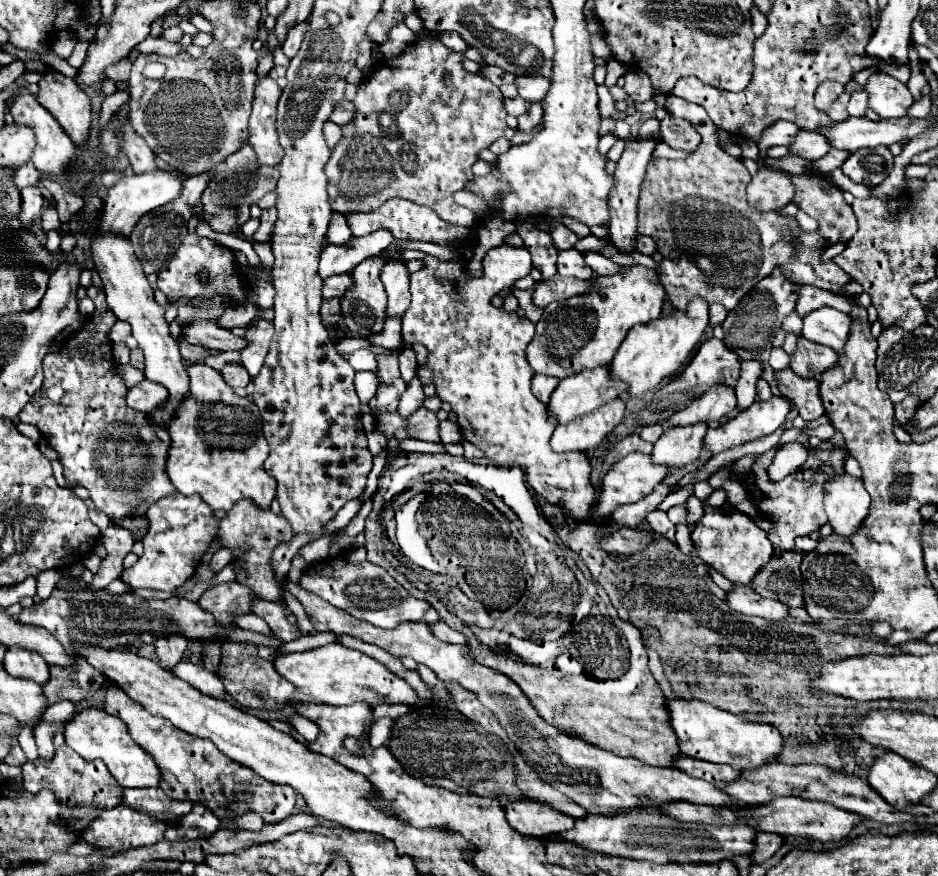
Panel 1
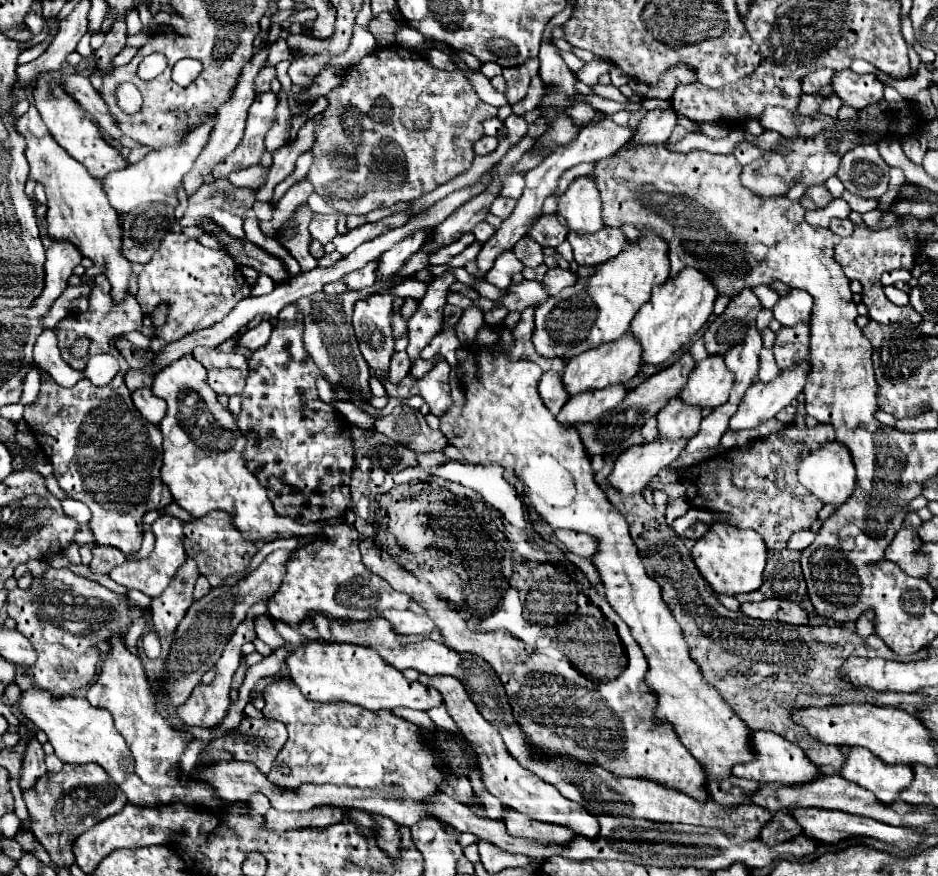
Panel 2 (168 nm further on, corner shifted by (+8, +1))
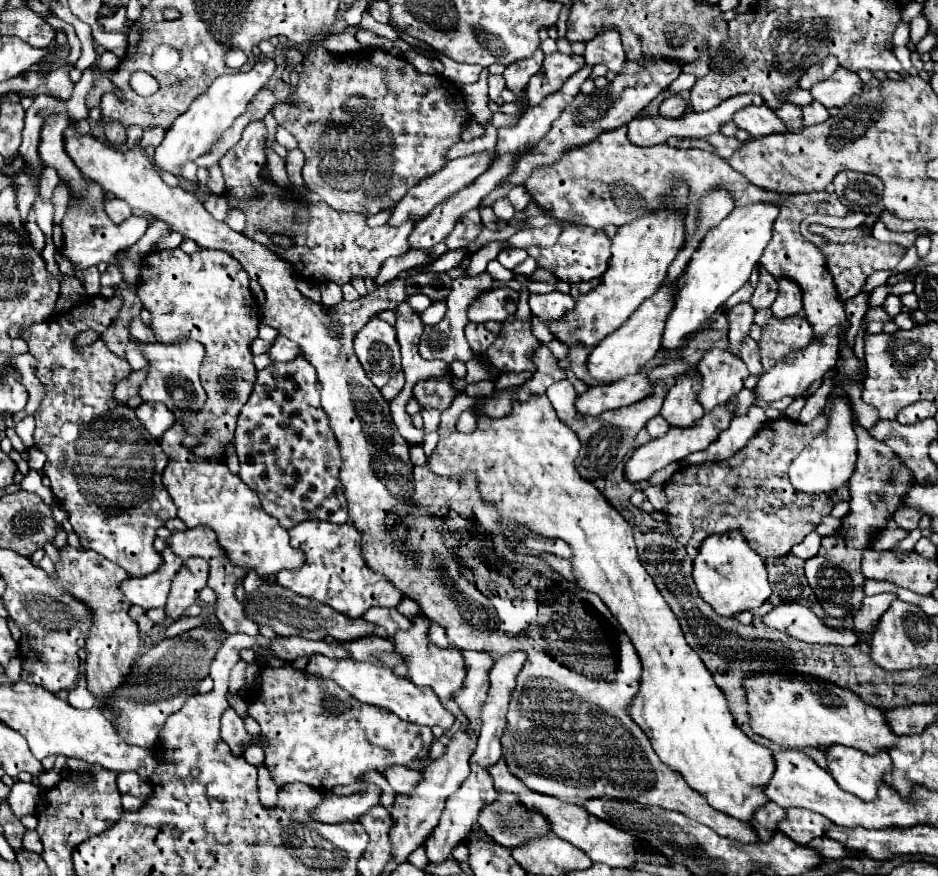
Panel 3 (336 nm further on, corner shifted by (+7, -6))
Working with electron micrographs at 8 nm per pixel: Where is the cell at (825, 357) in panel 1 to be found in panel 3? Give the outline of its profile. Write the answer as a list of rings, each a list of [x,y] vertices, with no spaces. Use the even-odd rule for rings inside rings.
[[[772,318],[766,328],[762,328],[760,350],[762,350],[762,366],[764,370],[774,368],[788,354],[806,348],[814,340],[814,330],[806,322],[806,318],[788,318],[786,322],[778,322]]]

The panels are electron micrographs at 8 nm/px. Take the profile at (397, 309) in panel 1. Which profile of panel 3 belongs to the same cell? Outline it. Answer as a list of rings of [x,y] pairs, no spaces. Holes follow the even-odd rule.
[[[504,156],[504,158],[500,158],[492,168],[488,168],[488,170],[482,174],[482,178],[476,178],[470,186],[466,186],[466,190],[460,190],[460,194],[454,194],[454,198],[450,198],[450,202],[444,202],[442,206],[438,206],[438,210],[432,210],[426,218],[422,218],[422,222],[416,222],[416,224],[414,224],[414,230],[412,230],[410,238],[408,238],[410,248],[412,248],[412,250],[430,250],[430,246],[434,246],[434,242],[444,240],[444,238],[452,232],[454,224],[456,224],[466,212],[478,208],[478,202],[480,202],[486,194],[490,194],[490,190],[494,190],[494,186],[500,186],[500,184],[506,180],[506,174],[510,174],[510,166],[514,166],[514,162],[516,162],[516,156]]]

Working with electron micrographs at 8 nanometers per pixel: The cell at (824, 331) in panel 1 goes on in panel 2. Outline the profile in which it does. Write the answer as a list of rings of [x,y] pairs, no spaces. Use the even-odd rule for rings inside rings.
[[[789,289],[785,297],[779,297],[779,301],[773,307],[773,317],[781,325],[797,325],[801,321],[809,323],[813,309],[813,297],[807,291],[801,289]]]

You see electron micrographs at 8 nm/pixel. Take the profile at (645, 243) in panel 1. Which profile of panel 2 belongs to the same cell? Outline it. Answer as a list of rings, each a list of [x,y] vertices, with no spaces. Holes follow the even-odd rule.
[[[603,227],[597,233],[579,233],[569,231],[567,235],[577,265],[599,265],[605,259],[613,259],[623,249],[627,241],[625,235],[617,227]]]

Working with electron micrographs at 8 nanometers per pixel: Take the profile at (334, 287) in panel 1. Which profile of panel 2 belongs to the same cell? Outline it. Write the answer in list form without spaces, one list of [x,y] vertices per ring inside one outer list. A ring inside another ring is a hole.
[[[377,259],[367,263],[363,269],[357,269],[349,275],[345,275],[345,283],[349,285],[349,289],[363,289],[363,287],[369,287],[373,285],[373,271],[377,269]]]

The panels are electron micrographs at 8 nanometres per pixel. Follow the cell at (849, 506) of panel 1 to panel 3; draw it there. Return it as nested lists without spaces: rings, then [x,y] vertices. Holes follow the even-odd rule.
[[[836,398],[828,428],[816,436],[790,464],[790,482],[796,490],[806,494],[828,494],[846,486],[854,474],[856,462],[856,434],[852,430],[852,406],[846,398]]]

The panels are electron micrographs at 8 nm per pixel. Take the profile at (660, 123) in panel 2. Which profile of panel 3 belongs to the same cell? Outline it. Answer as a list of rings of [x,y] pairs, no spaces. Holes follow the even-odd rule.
[[[670,96],[668,100],[664,100],[660,104],[660,116],[664,116],[664,118],[680,118],[684,114],[684,110],[686,110],[686,104],[688,102],[684,98]]]

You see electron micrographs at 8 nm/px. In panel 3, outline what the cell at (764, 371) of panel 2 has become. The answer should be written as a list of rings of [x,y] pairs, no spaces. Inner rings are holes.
[[[750,338],[750,342],[746,342],[746,346],[742,346],[742,360],[748,366],[750,374],[754,374],[754,376],[764,374],[764,368],[762,368],[762,362],[760,362],[760,348],[758,348],[756,340]]]

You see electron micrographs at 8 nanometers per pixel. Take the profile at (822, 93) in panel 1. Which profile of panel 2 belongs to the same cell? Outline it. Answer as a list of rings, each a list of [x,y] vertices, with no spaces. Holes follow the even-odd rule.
[[[819,69],[819,71],[809,73],[809,75],[803,79],[803,83],[801,83],[803,93],[813,93],[813,95],[819,93],[821,87],[829,85],[831,77],[833,77],[833,71],[829,71],[829,69]]]

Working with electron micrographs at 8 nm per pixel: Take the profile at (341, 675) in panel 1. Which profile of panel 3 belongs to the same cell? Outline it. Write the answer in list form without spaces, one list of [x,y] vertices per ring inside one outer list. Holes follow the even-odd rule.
[[[312,654],[308,658],[304,674],[308,678],[314,678],[314,676],[330,678],[338,686],[342,686],[346,692],[350,692],[356,700],[394,712],[398,718],[406,722],[416,722],[416,724],[430,726],[430,728],[440,726],[444,730],[448,730],[454,724],[454,714],[450,714],[440,704],[440,698],[434,694],[434,690],[418,688],[410,680],[394,676],[388,666],[374,666],[370,662],[354,662],[352,658],[326,658],[322,654]]]

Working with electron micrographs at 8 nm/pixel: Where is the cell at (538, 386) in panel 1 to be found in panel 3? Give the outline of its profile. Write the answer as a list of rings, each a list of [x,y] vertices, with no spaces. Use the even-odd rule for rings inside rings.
[[[560,380],[560,382],[554,382],[548,390],[546,390],[556,414],[558,414],[558,420],[564,422],[568,428],[572,428],[576,432],[576,436],[580,438],[582,442],[582,448],[580,448],[580,458],[576,460],[576,466],[578,466],[578,472],[584,476],[584,478],[598,478],[598,476],[606,476],[610,474],[610,470],[614,470],[622,458],[628,454],[628,450],[634,446],[634,438],[636,434],[646,426],[646,422],[650,418],[654,418],[660,408],[662,408],[662,402],[664,402],[664,396],[666,396],[666,384],[664,382],[654,382],[654,390],[650,396],[642,398],[640,402],[634,402],[630,406],[624,406],[622,410],[612,410],[612,412],[606,412],[606,414],[600,414],[598,418],[582,418],[576,410],[574,410],[574,398],[576,398],[576,390],[574,386],[568,382],[568,380]]]

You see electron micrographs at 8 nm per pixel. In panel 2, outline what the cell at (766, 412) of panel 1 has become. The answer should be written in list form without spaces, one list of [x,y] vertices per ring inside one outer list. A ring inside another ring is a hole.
[[[793,367],[781,371],[773,383],[753,383],[739,403],[737,413],[731,417],[731,429],[751,429],[767,419],[773,419],[777,411],[787,407],[805,387],[809,375],[807,367]]]

